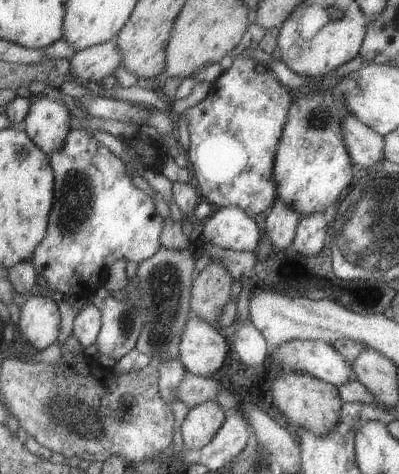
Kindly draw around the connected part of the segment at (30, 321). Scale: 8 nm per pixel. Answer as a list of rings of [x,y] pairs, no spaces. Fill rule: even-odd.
[[[32,295],[20,307],[19,330],[34,351],[41,351],[55,343],[59,331],[57,303],[40,295]]]

